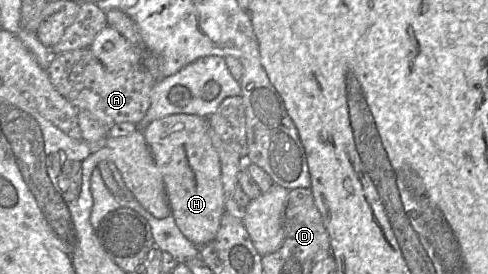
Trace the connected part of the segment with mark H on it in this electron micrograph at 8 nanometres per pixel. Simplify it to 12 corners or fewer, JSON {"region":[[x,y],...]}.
{"region":[[208,118],[142,132],[176,225],[197,247],[225,210]]}

